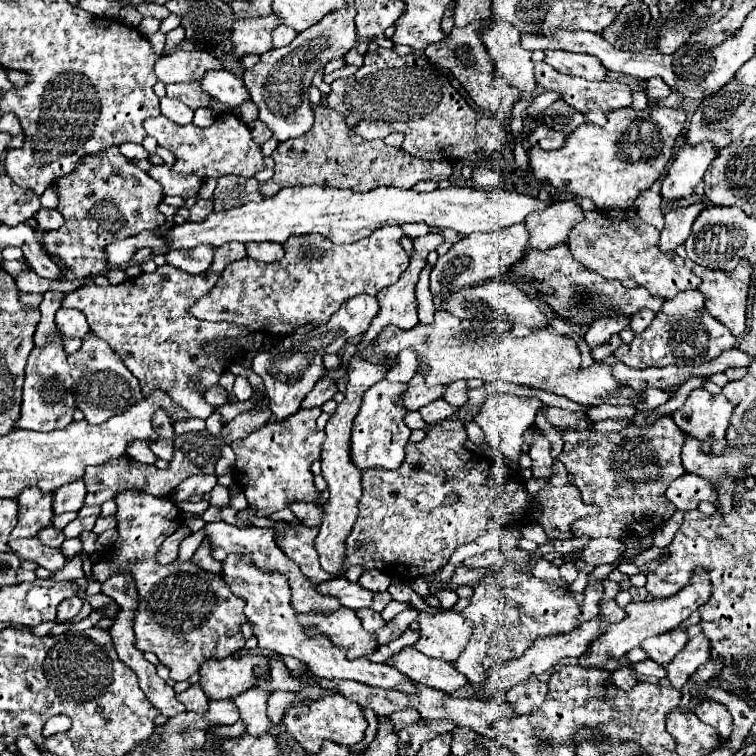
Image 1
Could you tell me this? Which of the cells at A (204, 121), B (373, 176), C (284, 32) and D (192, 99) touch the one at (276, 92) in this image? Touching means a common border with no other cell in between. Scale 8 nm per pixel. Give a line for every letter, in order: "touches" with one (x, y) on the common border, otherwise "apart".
A: apart
B: touches (307, 131)
C: touches (288, 44)
D: apart

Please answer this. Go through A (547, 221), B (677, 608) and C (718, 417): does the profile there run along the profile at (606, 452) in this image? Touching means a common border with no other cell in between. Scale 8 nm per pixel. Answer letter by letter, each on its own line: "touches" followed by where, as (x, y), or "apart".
A: apart
B: apart
C: touches (677, 425)

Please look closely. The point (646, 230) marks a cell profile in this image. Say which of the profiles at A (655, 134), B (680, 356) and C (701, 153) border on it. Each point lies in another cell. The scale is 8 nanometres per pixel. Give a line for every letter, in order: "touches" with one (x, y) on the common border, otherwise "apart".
A: touches (614, 208)
B: touches (681, 291)
C: apart

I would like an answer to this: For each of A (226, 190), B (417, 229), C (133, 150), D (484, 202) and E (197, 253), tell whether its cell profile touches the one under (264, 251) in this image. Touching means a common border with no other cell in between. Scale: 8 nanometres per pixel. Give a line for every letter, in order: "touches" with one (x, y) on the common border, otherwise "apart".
A: apart
B: apart
C: apart
D: touches (264, 241)
E: apart

